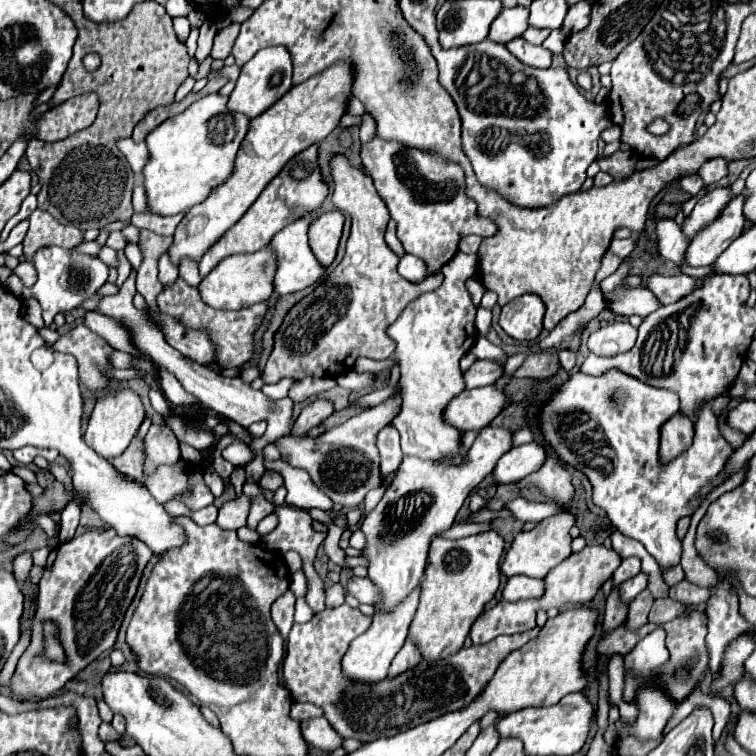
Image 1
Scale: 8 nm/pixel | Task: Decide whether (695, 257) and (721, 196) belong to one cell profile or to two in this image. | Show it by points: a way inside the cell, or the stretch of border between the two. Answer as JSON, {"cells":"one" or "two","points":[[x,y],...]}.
{"cells":"two","points":[[690,240],[695,239],[699,231],[703,231],[708,224],[711,224],[720,215],[720,212],[727,207],[733,195]]}

